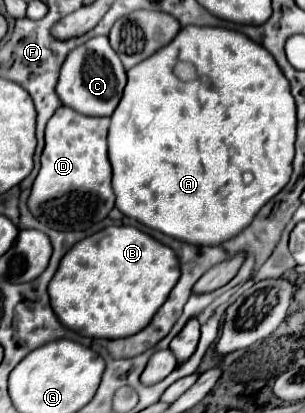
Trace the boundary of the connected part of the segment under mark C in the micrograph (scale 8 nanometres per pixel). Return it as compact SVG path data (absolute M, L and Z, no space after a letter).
M96 36L68 54L68 58L60 70L60 80L58 80L56 92L62 100L62 104L66 104L68 108L72 108L80 114L110 116L122 98L124 86L126 86L126 72L124 72L124 66L120 62L118 54L112 50L108 38Z

